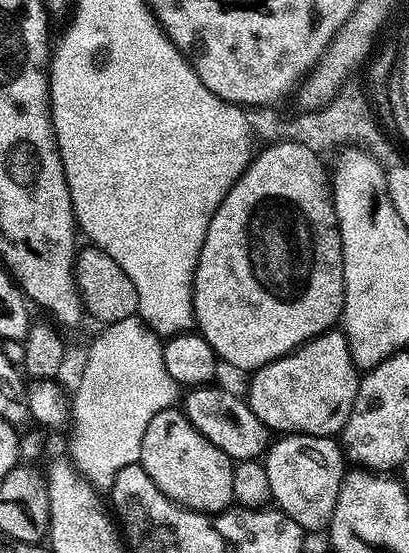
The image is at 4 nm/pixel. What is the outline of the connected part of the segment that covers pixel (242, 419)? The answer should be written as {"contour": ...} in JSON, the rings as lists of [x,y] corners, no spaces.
{"contour":[[[197,386],[186,391],[183,396],[183,411],[203,438],[210,440],[223,450],[230,460],[255,460],[264,457],[271,443],[269,429],[256,414],[250,410],[248,403],[233,392],[214,386]]]}

